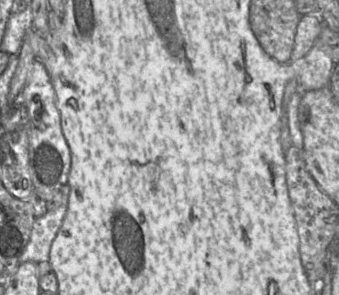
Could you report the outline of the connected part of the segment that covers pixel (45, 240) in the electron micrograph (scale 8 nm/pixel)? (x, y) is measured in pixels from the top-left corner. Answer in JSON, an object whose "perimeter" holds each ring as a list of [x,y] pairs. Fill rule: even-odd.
{"perimeter":[[[68,183],[62,187],[62,195],[62,204],[58,209],[48,211],[44,216],[35,219],[29,241],[19,257],[19,264],[40,263],[49,260],[51,245],[57,236],[68,207],[70,195]]]}

